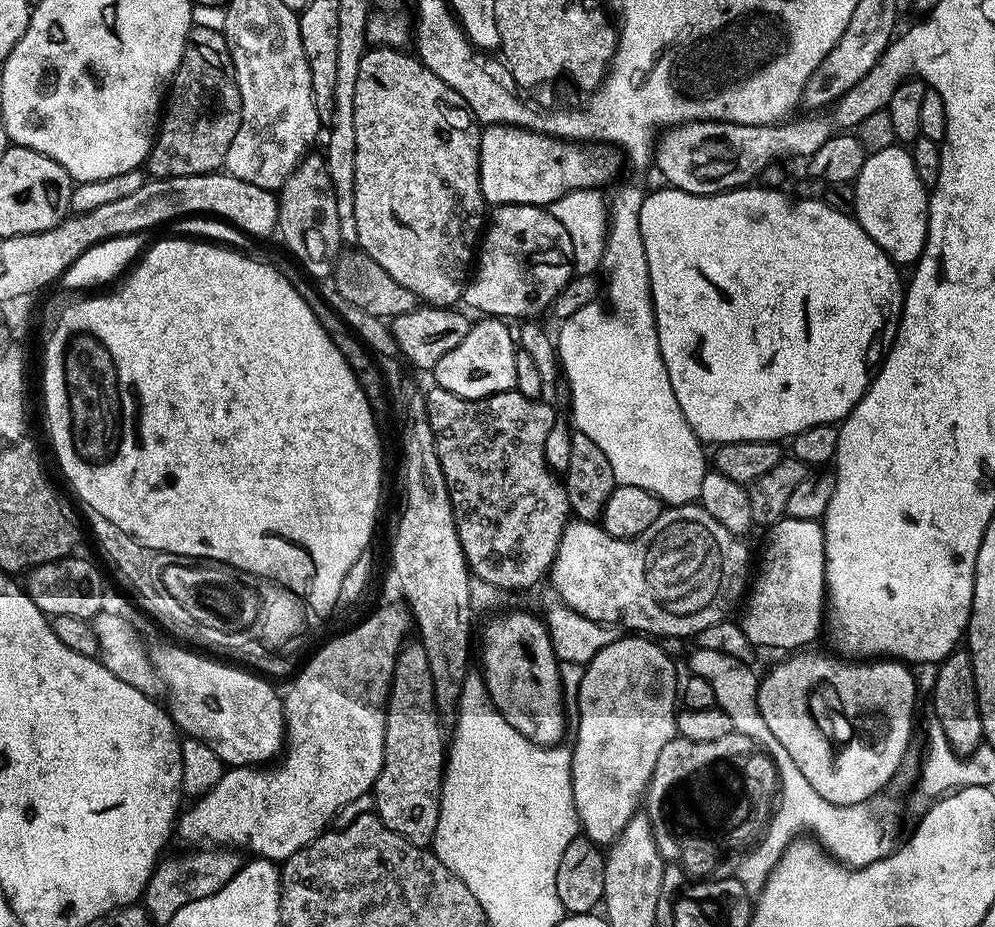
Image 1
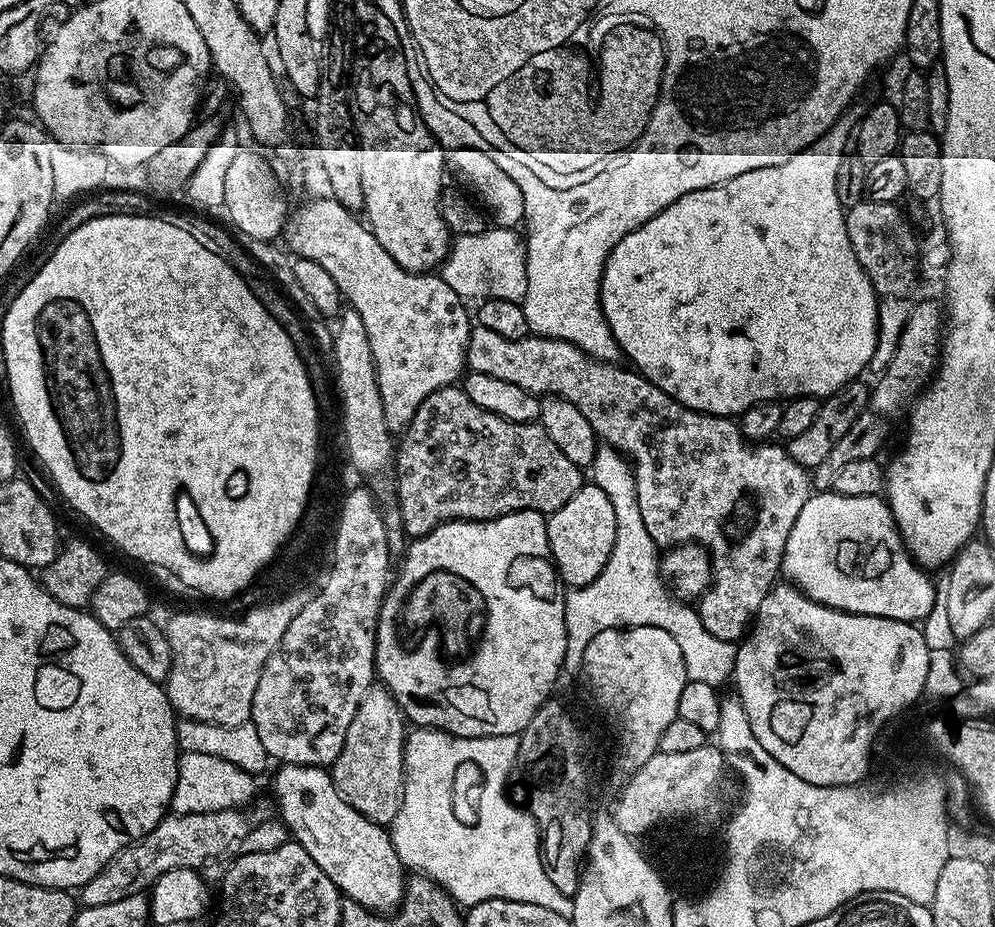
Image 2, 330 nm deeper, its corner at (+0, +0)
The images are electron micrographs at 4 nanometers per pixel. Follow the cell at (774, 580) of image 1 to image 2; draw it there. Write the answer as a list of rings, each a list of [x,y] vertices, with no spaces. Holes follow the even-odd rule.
[[[820,490],[820,493],[809,495],[808,501],[802,506],[802,510],[794,518],[794,526],[790,530],[790,538],[786,538],[786,550],[780,563],[782,576],[792,587],[800,589],[803,595],[813,600],[815,604],[822,604],[826,608],[837,608],[839,612],[852,612],[855,616],[881,616],[887,620],[907,620],[909,622],[921,622],[932,612],[932,607],[937,607],[938,594],[932,590],[932,584],[927,580],[925,573],[921,571],[915,560],[900,539],[900,532],[892,520],[892,512],[887,503],[879,495],[863,496],[862,498],[850,498],[831,490]]]

